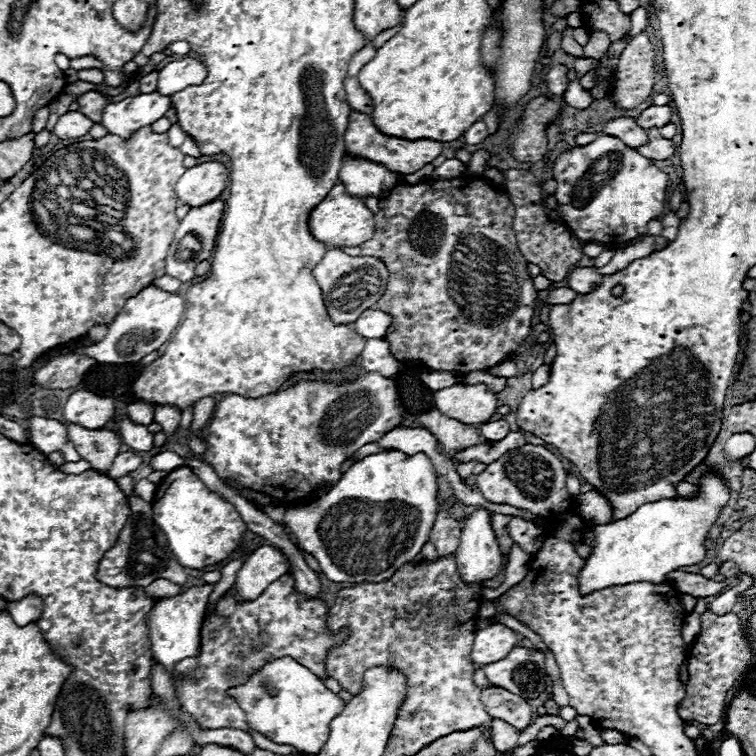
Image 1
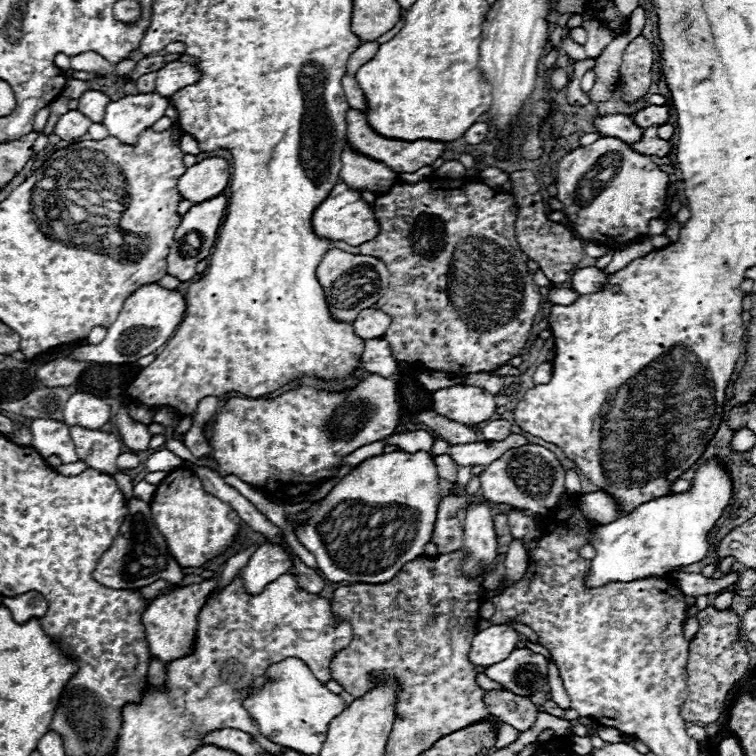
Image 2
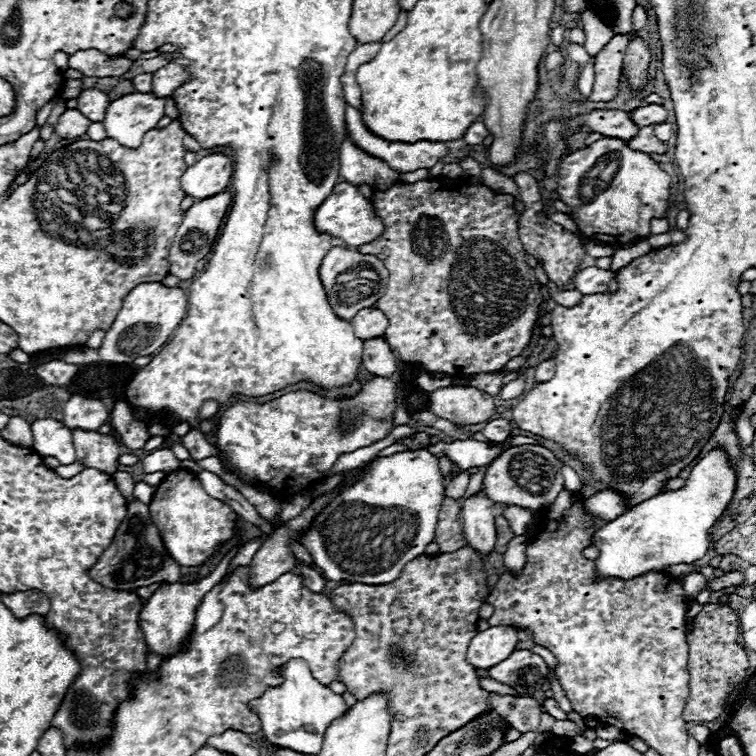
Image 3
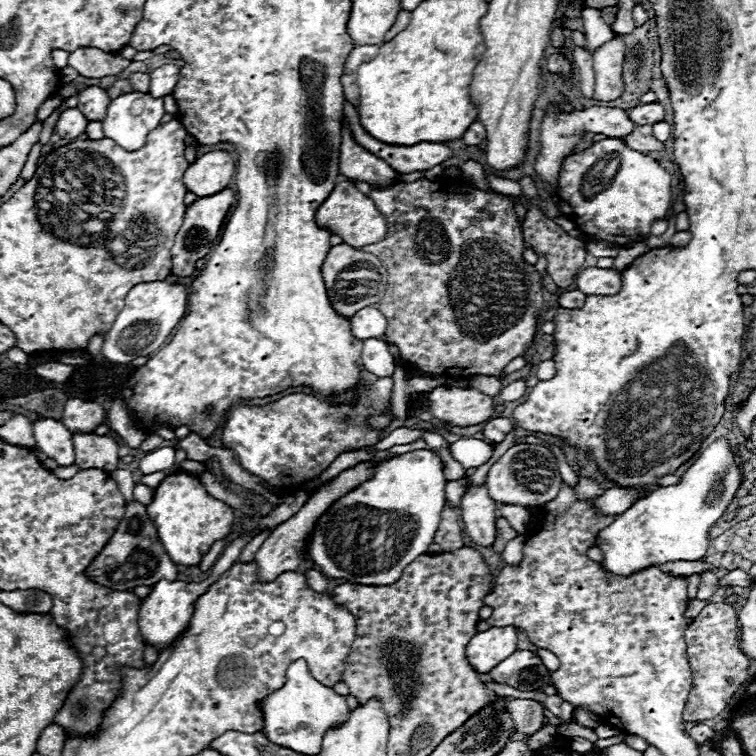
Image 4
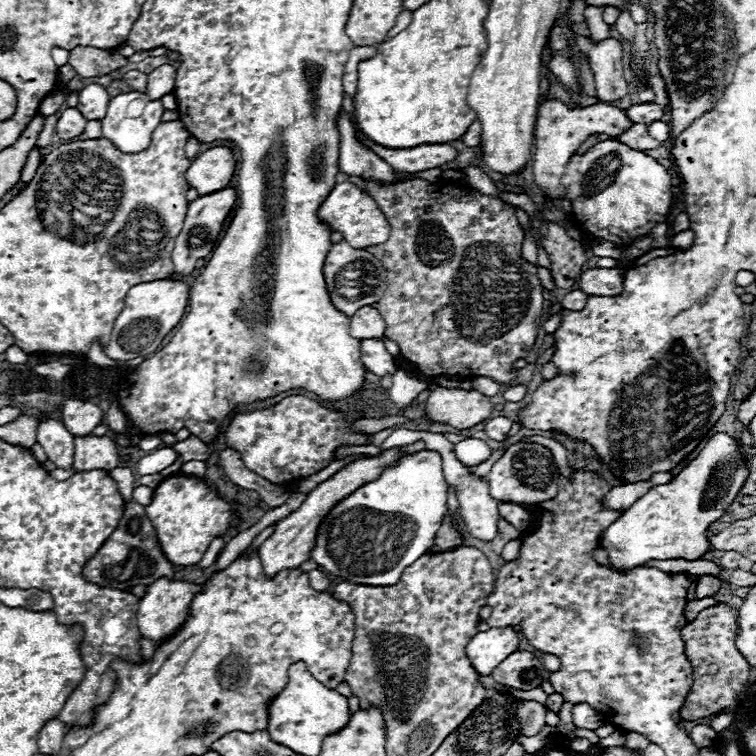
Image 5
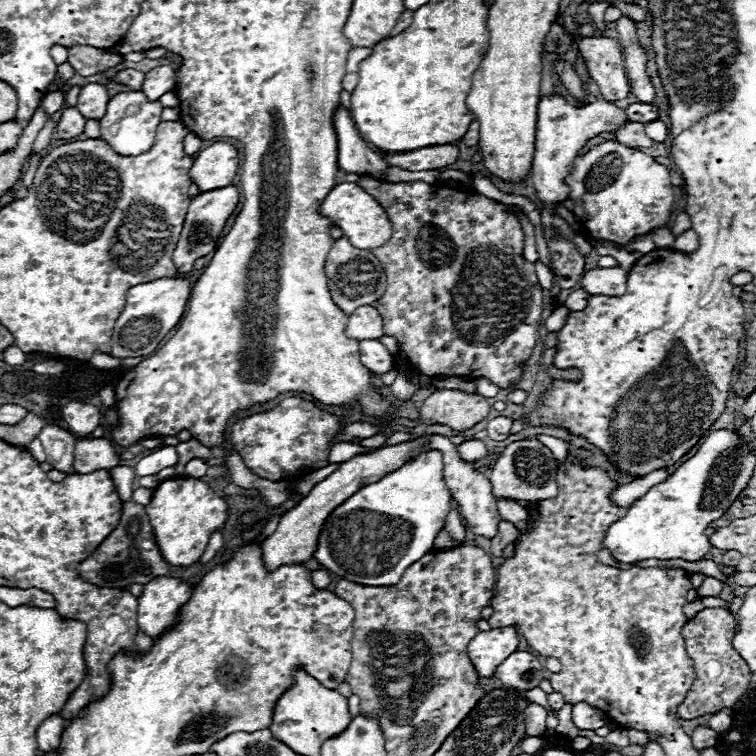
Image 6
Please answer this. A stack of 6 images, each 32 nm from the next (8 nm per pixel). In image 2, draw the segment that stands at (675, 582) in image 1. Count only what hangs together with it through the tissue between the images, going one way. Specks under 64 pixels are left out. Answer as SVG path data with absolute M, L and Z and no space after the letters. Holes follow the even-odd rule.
M672 572L670 578L674 580L674 584L686 594L686 596L702 596L702 594L718 594L724 588L732 586L738 582L738 574L730 574L724 576L720 580L712 580L712 578L704 578L702 574L690 574L690 572Z

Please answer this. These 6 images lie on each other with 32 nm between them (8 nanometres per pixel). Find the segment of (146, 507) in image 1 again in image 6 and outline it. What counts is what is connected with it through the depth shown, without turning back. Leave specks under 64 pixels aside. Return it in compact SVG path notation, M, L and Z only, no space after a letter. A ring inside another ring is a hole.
M124 502L122 518L116 530L96 548L96 552L80 564L80 576L102 588L122 588L130 584L148 584L156 576L170 576L170 564L162 558L162 552L156 544L154 530L150 526L148 514L142 504Z

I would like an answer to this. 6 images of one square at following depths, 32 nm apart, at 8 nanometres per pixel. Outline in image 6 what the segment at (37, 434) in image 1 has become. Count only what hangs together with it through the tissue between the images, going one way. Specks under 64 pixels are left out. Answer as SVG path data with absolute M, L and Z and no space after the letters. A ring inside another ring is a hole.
M46 424L38 434L38 440L44 446L46 460L62 472L72 472L74 464L74 436L60 428L58 424Z

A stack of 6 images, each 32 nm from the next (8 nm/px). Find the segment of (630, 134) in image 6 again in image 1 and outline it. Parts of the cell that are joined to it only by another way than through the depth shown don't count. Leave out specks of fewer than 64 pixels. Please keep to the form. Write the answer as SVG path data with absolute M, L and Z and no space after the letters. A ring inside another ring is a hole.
M652 128L652 130L646 130L648 132L648 144L638 148L638 152L642 156L648 156L650 160L668 160L674 156L676 152L676 146L672 140L666 140L660 136L658 128Z

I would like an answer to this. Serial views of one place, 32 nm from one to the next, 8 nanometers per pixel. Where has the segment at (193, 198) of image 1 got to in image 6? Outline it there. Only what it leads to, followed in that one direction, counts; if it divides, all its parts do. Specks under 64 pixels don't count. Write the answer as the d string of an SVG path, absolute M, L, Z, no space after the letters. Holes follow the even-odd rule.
M214 142L206 150L198 152L188 174L200 192L208 192L232 184L240 168L238 162L238 150L232 144Z

